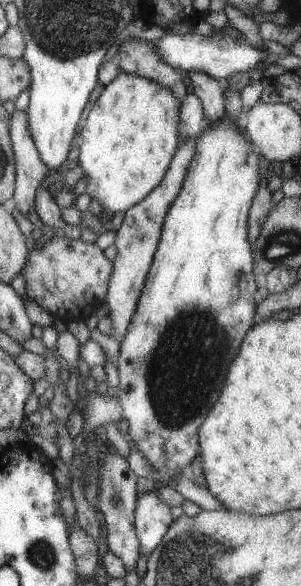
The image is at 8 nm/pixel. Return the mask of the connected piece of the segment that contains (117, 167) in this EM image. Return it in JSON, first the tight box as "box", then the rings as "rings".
{"box":[78,70,181,215],"rings":[[[122,70],[105,85],[87,116],[85,126],[81,129],[78,154],[78,170],[87,179],[84,192],[93,200],[97,200],[101,209],[111,212],[112,215],[127,212],[131,206],[141,202],[153,188],[161,184],[178,149],[180,108],[181,100],[179,96],[175,96],[175,92],[171,92],[171,88],[163,88],[163,84],[157,84],[155,80],[149,80],[145,76]]]}

